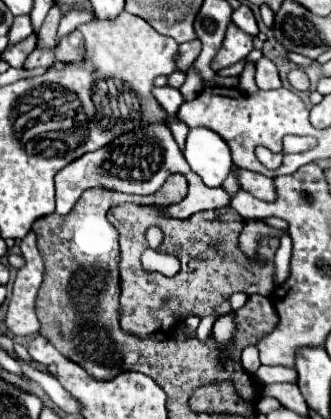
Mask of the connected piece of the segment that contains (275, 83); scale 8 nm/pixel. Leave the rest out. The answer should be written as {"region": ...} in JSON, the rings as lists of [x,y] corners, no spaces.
{"region":[[[269,58],[259,60],[255,82],[257,82],[257,86],[261,90],[277,90],[277,88],[281,88],[281,78],[279,78],[277,66]]]}

